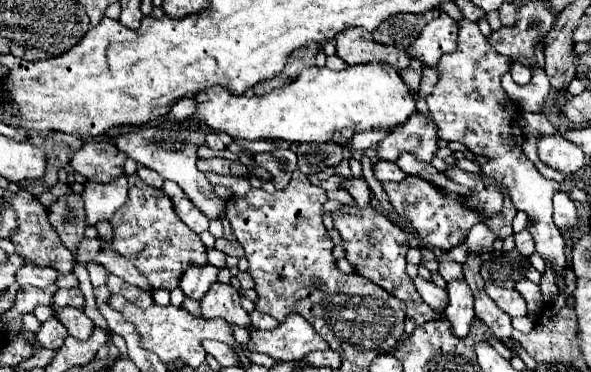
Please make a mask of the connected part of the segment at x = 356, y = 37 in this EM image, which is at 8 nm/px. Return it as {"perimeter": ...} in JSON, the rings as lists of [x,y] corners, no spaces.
{"perimeter":[[[348,28],[336,38],[336,54],[346,64],[364,64],[364,62],[388,62],[396,70],[404,70],[410,64],[410,56],[396,46],[378,44],[368,30]]]}

